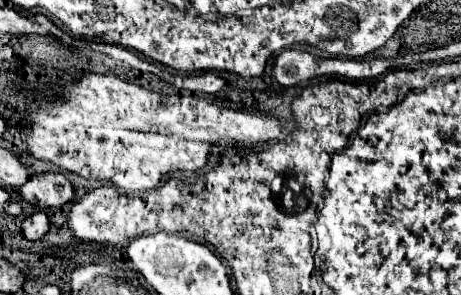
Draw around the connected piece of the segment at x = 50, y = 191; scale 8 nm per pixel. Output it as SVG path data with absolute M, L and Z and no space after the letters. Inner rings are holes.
M34 174L24 186L20 186L18 194L38 208L48 208L68 204L76 190L64 174Z

